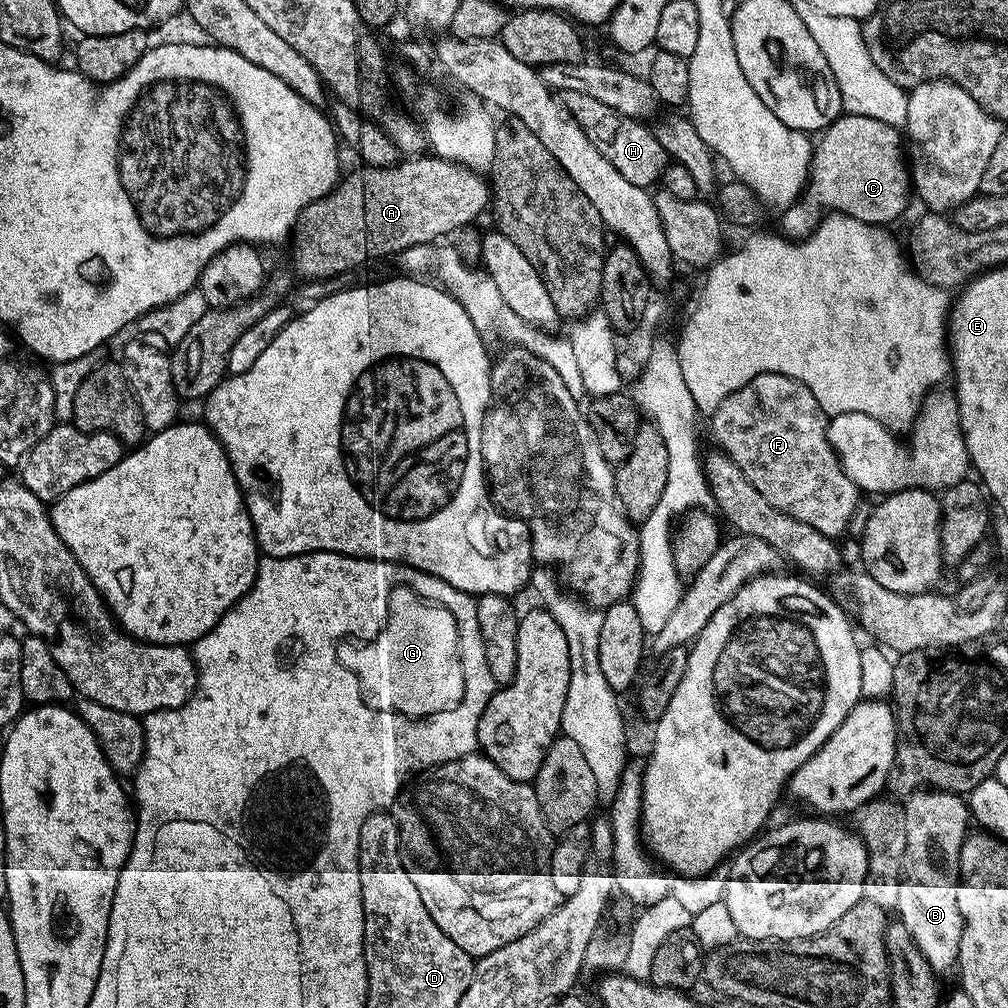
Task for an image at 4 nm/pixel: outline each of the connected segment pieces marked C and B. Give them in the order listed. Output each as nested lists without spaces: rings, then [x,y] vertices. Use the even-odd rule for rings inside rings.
[[[842,113],[821,133],[813,147],[808,183],[799,200],[783,209],[781,233],[794,242],[817,228],[824,212],[840,212],[867,224],[891,225],[912,200],[911,173],[901,131],[876,118]]]
[[[917,790],[907,797],[902,805],[906,816],[906,850],[895,911],[900,915],[899,923],[906,926],[922,958],[926,958],[933,972],[943,974],[957,967],[956,959],[962,942],[960,932],[964,928],[964,919],[962,914],[958,914],[956,888],[960,884],[962,842],[970,831],[970,813],[963,795],[939,790]]]

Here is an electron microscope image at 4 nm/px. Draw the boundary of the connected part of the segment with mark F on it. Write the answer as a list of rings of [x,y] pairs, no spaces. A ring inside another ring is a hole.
[[[777,372],[758,374],[753,380],[743,384],[742,390],[731,392],[726,398],[726,402],[722,402],[722,406],[718,406],[718,410],[711,413],[710,420],[712,420],[712,436],[720,443],[717,445],[735,462],[738,470],[742,470],[742,474],[746,474],[750,486],[754,486],[754,490],[758,490],[758,494],[762,494],[762,498],[766,498],[766,502],[770,502],[770,506],[798,518],[798,522],[806,522],[806,526],[814,526],[814,530],[833,538],[840,538],[840,535],[847,530],[848,523],[851,522],[852,515],[856,512],[856,506],[862,499],[862,493],[856,487],[855,482],[842,470],[840,460],[836,457],[835,450],[830,446],[828,441],[829,417],[824,415],[822,406],[818,406],[818,398],[814,398],[814,394],[810,394],[810,390],[806,386],[802,386],[802,382]]]

